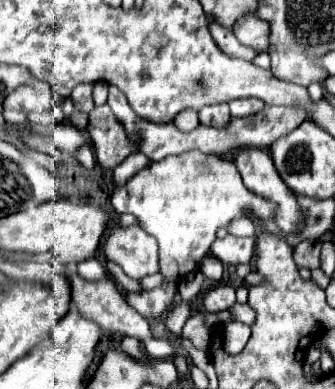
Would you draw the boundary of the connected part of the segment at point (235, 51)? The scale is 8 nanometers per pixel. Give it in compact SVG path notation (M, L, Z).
M208 16L208 24L210 24L210 32L212 32L212 38L216 42L216 46L228 54L228 56L236 56L236 58L242 58L242 60L252 60L256 56L256 50L254 48L248 48L244 44L240 44L236 40L236 36L232 34L230 28L224 28L220 26L212 16Z

